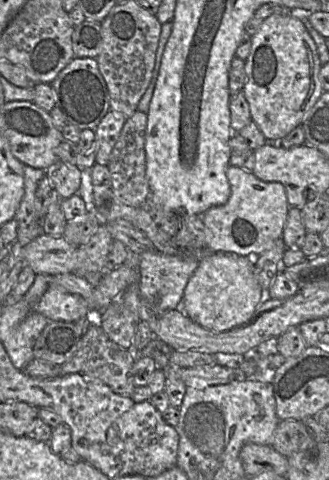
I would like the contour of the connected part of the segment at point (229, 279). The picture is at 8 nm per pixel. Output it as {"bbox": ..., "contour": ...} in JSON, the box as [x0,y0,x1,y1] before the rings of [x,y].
{"bbox":[181,252,265,333],"contour":[[[215,252],[198,263],[184,289],[181,310],[201,327],[222,333],[246,324],[265,300],[265,295],[255,276],[254,264],[248,257]]]}

